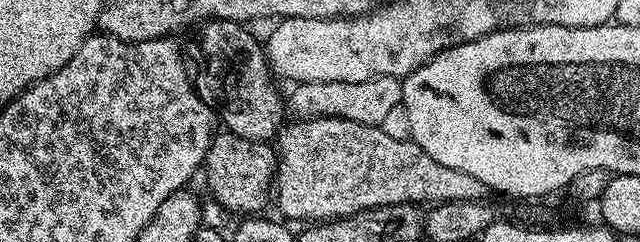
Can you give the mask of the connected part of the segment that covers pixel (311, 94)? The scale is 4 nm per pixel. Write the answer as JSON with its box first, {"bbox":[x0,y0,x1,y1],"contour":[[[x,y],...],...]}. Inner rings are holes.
{"bbox":[286,77,404,126],"contour":[[[375,77],[362,83],[296,83],[291,89],[292,94],[286,97],[286,109],[293,118],[341,117],[354,123],[378,126],[391,108],[402,103],[404,96],[404,87],[398,77]]]}

